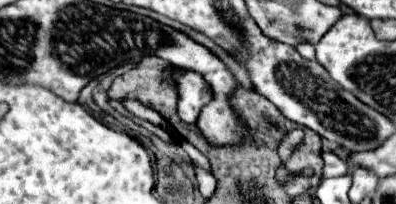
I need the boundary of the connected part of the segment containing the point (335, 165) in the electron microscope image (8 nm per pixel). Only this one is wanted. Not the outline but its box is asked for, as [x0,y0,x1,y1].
[321,152,349,180]

